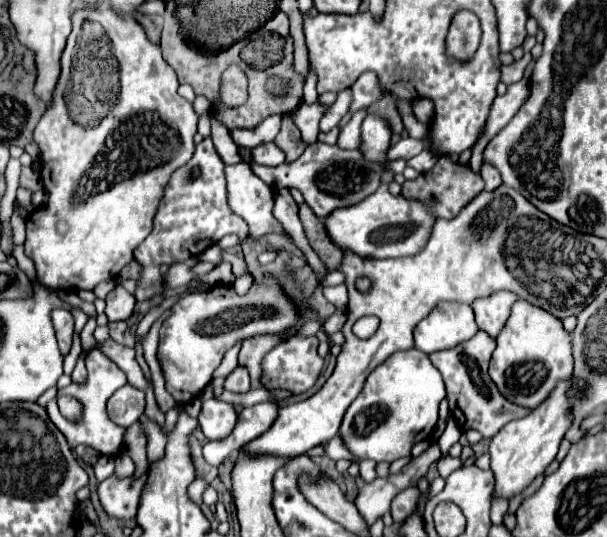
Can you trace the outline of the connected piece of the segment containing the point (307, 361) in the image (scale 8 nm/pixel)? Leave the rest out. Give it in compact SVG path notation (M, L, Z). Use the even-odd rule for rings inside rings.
M294 334L290 340L274 346L262 360L262 376L260 382L266 390L288 390L298 394L298 390L310 390L318 376L322 374L324 360L318 356L318 338L316 336L298 336Z

